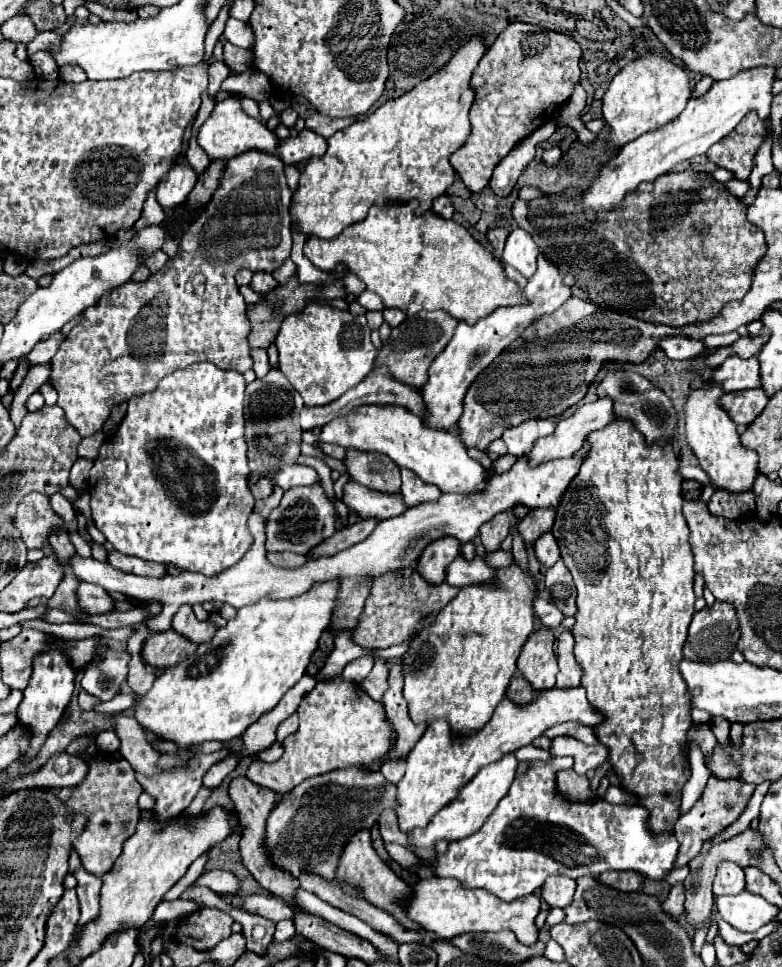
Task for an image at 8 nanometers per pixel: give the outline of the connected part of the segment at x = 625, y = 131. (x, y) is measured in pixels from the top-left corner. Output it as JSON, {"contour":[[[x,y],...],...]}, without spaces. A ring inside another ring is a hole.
{"contour":[[[650,52],[634,62],[630,62],[624,70],[620,70],[614,80],[610,82],[604,98],[602,98],[602,112],[604,120],[610,128],[608,138],[606,138],[606,148],[618,150],[630,140],[658,130],[664,124],[672,122],[686,106],[690,98],[690,86],[688,86],[688,76],[686,72],[664,60],[660,54]]]}

